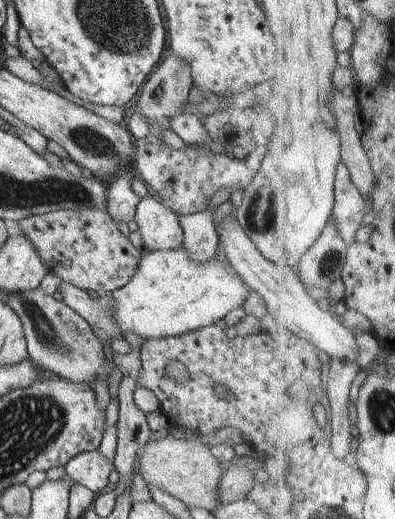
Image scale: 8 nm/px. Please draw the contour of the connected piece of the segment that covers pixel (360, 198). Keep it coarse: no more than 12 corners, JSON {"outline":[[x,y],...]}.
{"outline":[[345,161],[336,184],[334,218],[352,245],[363,228],[367,197]]}

